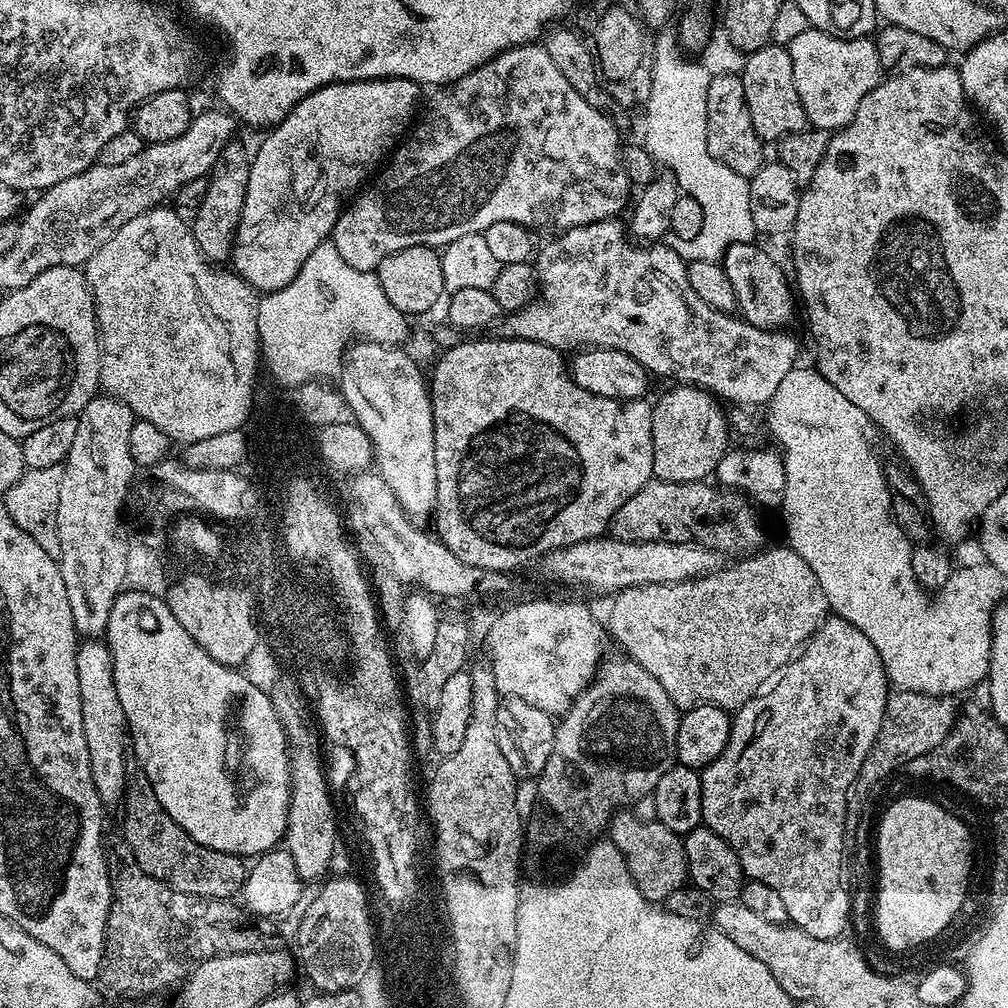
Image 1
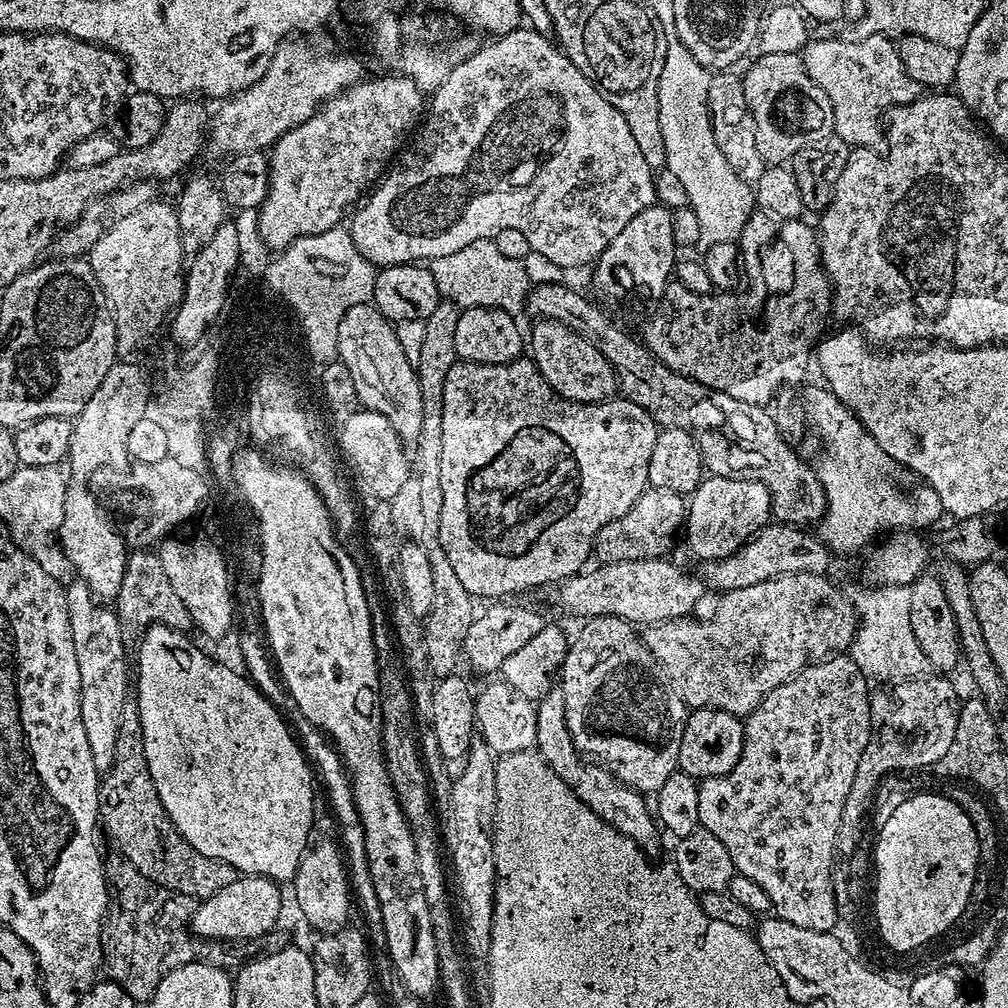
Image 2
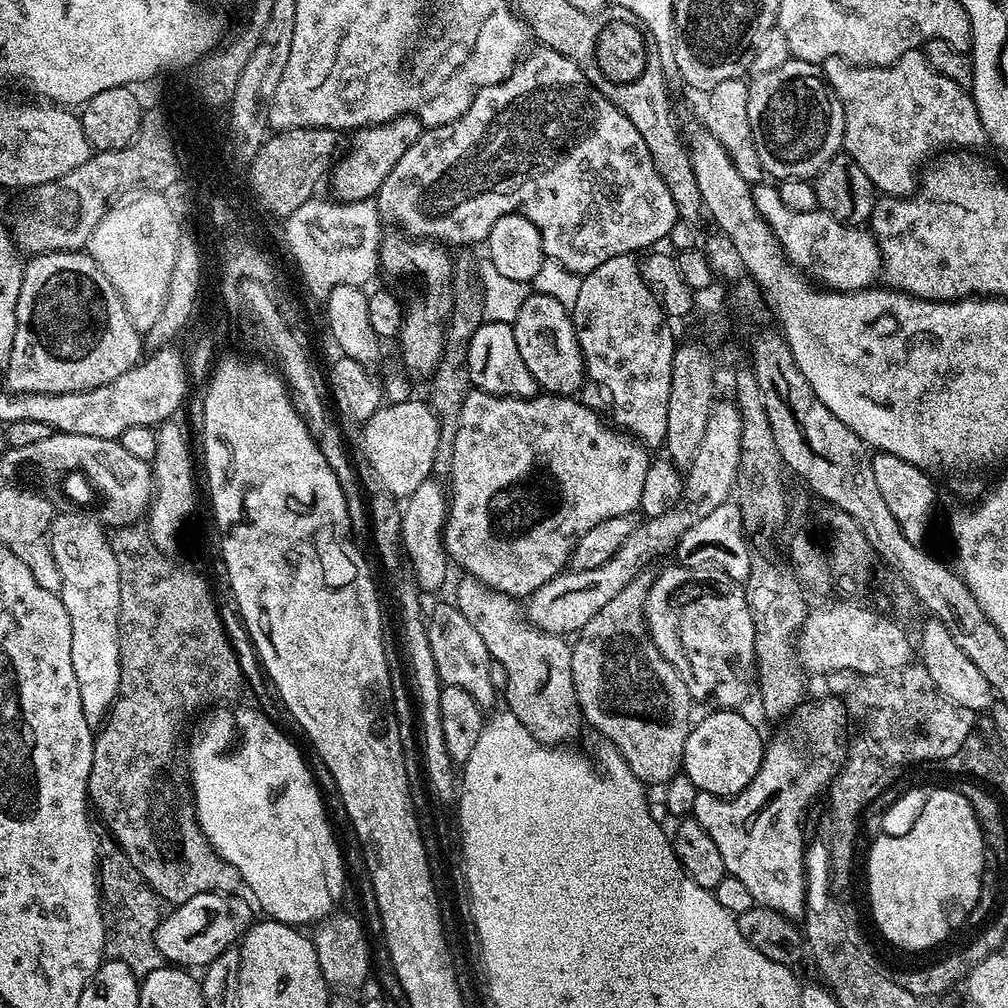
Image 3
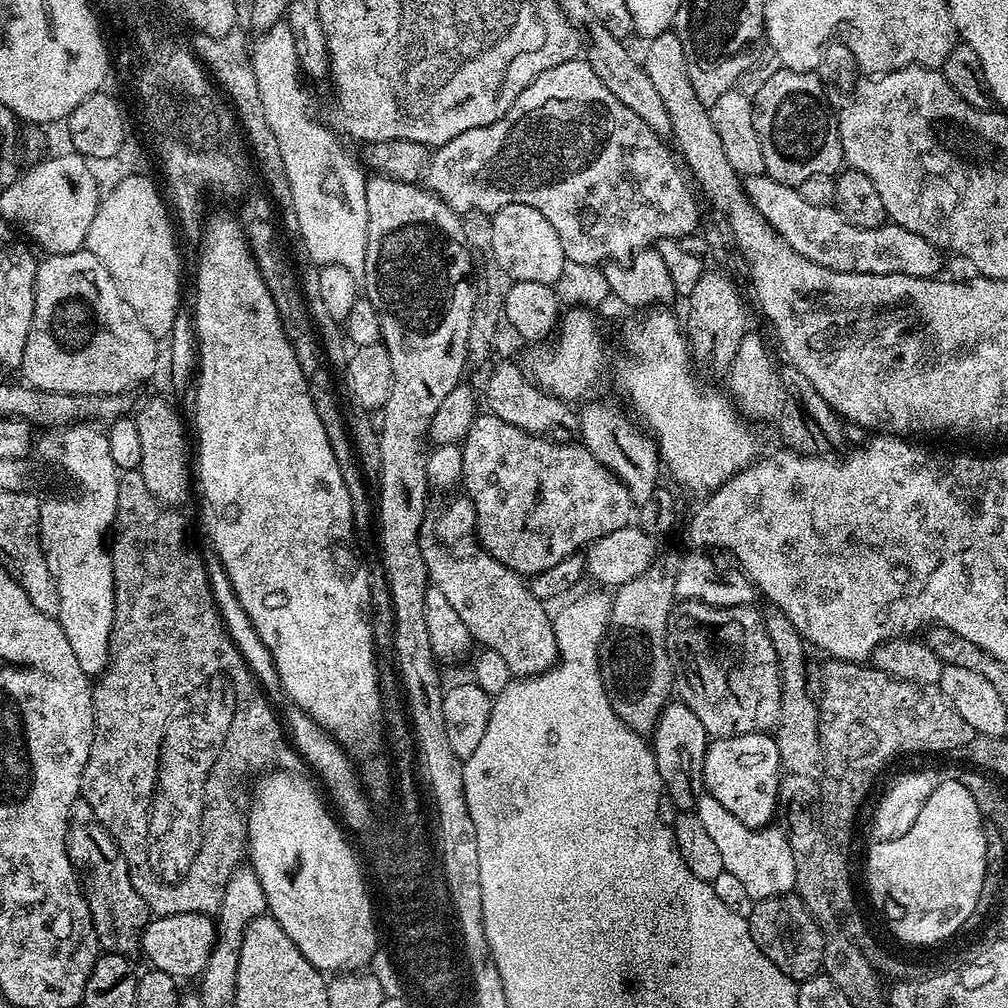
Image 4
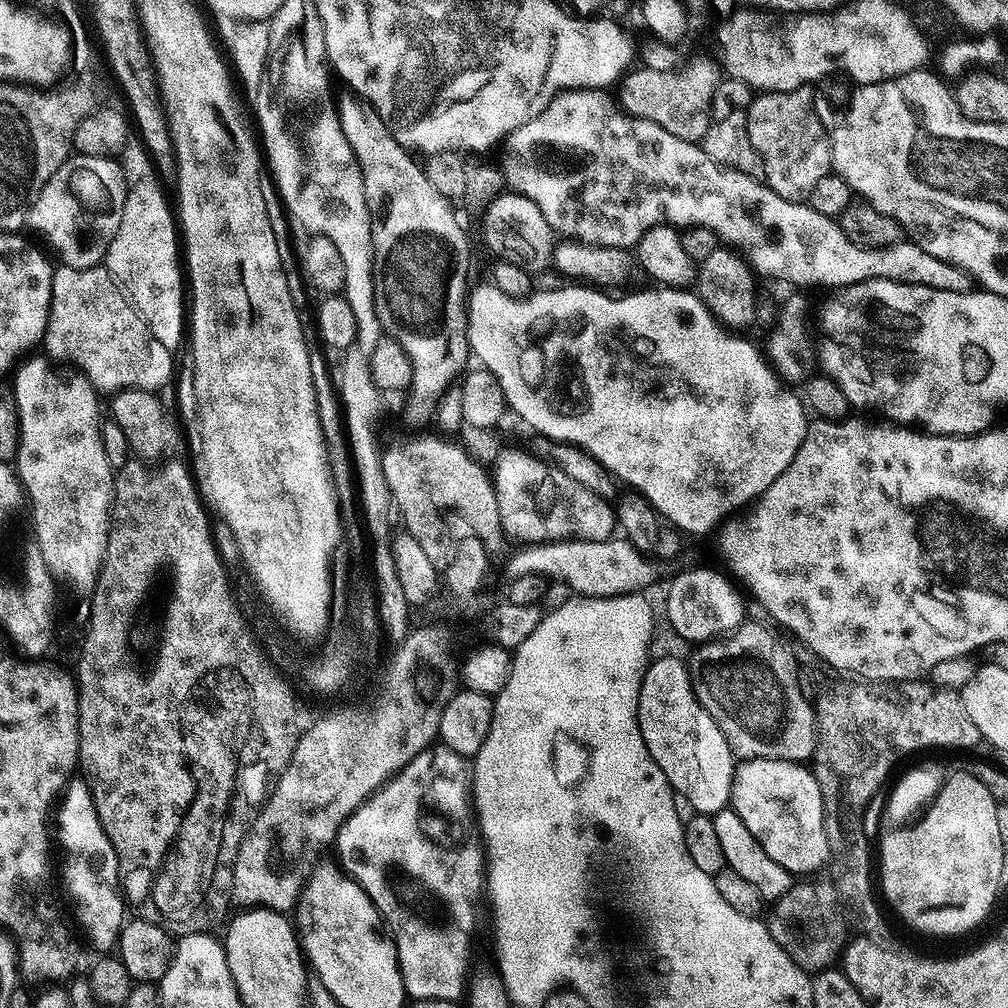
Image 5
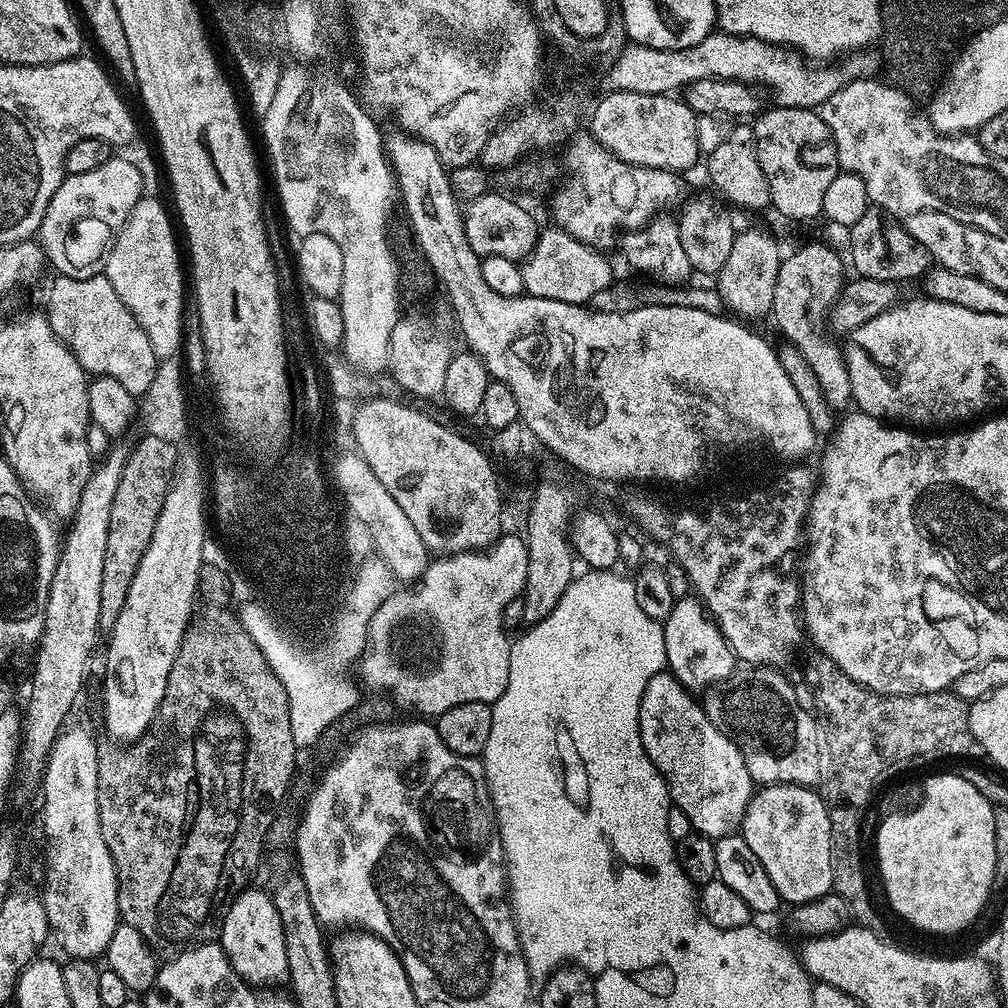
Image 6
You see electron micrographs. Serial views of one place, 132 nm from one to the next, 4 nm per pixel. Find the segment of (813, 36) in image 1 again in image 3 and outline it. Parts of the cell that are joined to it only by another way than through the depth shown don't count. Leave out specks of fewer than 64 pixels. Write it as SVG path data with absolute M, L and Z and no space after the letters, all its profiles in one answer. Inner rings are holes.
M919 48L902 54L891 67L864 67L832 56L822 64L822 71L829 89L842 102L843 151L861 173L868 175L877 193L907 196L916 191L926 161L937 150L949 146L976 150L980 143L985 143L976 103L971 98L965 99L965 89L938 74ZM963 96L965 104L960 105Z

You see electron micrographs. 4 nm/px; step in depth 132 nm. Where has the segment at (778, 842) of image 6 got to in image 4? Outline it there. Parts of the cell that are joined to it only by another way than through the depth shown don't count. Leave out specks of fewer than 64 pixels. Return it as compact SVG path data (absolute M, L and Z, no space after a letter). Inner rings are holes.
M767 732L713 739L703 753L704 784L707 795L718 798L738 822L751 828L767 828L773 823L776 803L780 800L782 765L775 739Z

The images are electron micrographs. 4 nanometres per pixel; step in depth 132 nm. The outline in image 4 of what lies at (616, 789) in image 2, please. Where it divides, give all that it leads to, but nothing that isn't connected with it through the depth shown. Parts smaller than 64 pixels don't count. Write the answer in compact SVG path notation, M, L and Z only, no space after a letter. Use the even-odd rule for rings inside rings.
M459 494L448 500L440 509L429 511L420 527L420 553L428 571L431 587L442 590L455 613L470 630L473 641L485 649L497 651L516 678L540 676L547 672L558 659L556 639L552 629L553 617L548 616L545 601L534 598L531 587L519 573L498 562L480 545L476 536L476 511L467 495Z

